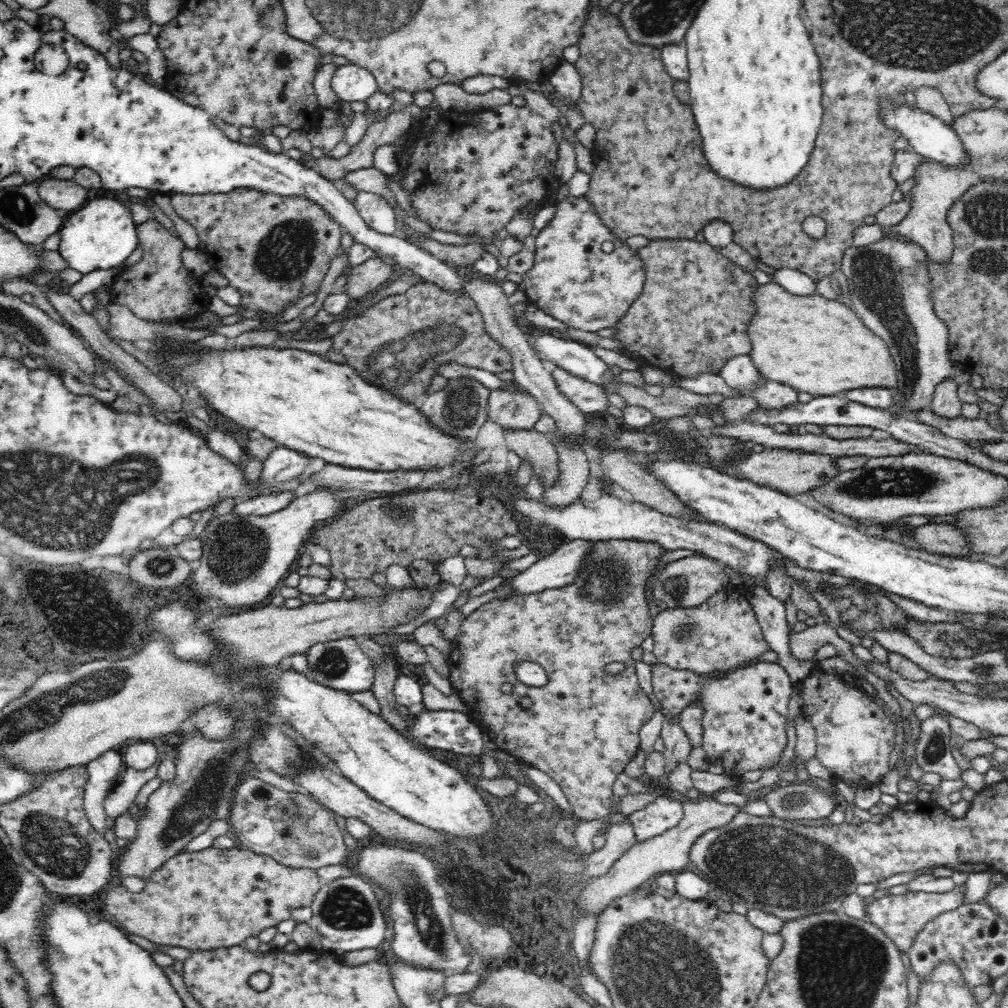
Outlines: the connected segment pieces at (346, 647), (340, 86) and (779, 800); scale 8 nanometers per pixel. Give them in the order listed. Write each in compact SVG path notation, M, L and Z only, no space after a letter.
M344 637L326 643L317 643L307 653L309 671L307 675L314 681L334 690L355 692L370 691L374 684L374 664L366 655L355 637Z
M350 63L336 69L331 85L336 97L347 103L365 102L379 90L375 76L369 70Z
M792 782L790 785L771 790L763 797L772 815L783 819L818 820L832 814L836 806L833 796L808 782Z

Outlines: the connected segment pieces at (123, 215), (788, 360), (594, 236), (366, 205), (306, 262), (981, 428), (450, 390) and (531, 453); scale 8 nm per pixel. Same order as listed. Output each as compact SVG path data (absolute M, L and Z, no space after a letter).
M97 198L71 212L62 224L59 230L58 252L70 268L78 270L83 275L94 270L110 270L117 266L120 268L139 245L136 228L132 221L132 212L126 203L116 198Z
M770 282L760 284L750 299L754 301L754 311L748 335L752 341L752 364L766 381L786 384L798 392L809 392L814 397L834 395L855 388L898 387L896 363L888 350L888 345L862 322L862 319L848 305L833 301L818 293L810 296L792 294L782 286Z
M568 195L562 201L556 202L555 204L555 214L554 217L550 219L550 222L540 230L538 236L535 237L535 246L536 250L534 250L534 264L532 268L521 274L522 276L522 288L525 293L525 298L531 304L534 304L536 308L540 308L546 314L552 315L556 320L567 324L567 326L572 326L572 328L576 328L576 330L586 330L586 332L598 332L598 330L604 330L604 328L610 328L621 320L622 316L630 310L630 306L634 300L642 294L642 290L644 288L644 280L645 280L645 270L644 270L644 261L638 257L637 250L632 250L626 242L619 240L609 229L604 225L602 219L600 219L600 215L598 215L598 211L594 209L594 205L588 200L586 196L582 196L579 198L572 197Z
M359 191L354 200L354 206L358 214L366 221L366 224L382 235L395 235L396 214L392 205L378 194Z
M234 189L227 193L206 193L206 194L170 194L171 204L176 211L176 214L186 220L190 226L193 226L198 233L200 240L200 248L202 252L207 256L212 268L220 270L220 272L228 279L228 282L232 288L236 288L241 292L241 305L246 307L247 310L254 310L261 314L280 314L288 308L290 301L297 301L308 294L312 294L318 291L320 283L328 268L330 268L330 262L332 259L340 254L342 229L336 221L331 220L330 214L316 202L310 199L299 196L280 196L274 193L264 193L256 189Z
M930 408L916 411L913 415L919 423L935 426L946 436L967 442L1002 441L1006 439L1003 432L994 425L990 425L984 416L979 416L974 420L962 415L953 419L946 419L936 415Z
M460 378L450 380L446 388L438 392L429 393L429 396L419 408L432 425L442 429L448 435L460 437L464 441L473 441L478 436L478 429L487 421L486 406L491 391L475 379Z
M503 428L505 441L510 451L516 452L524 461L530 461L530 467L539 471L545 489L550 488L557 479L559 454L553 439L549 435L532 430Z

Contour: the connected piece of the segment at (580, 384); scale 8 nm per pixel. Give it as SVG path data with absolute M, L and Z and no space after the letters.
M557 367L552 374L560 392L574 403L582 413L589 415L608 410L609 402L606 395L608 392L600 385L573 376L560 367Z

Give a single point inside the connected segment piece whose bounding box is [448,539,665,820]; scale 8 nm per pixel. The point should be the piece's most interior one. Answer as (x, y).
(583, 727)

